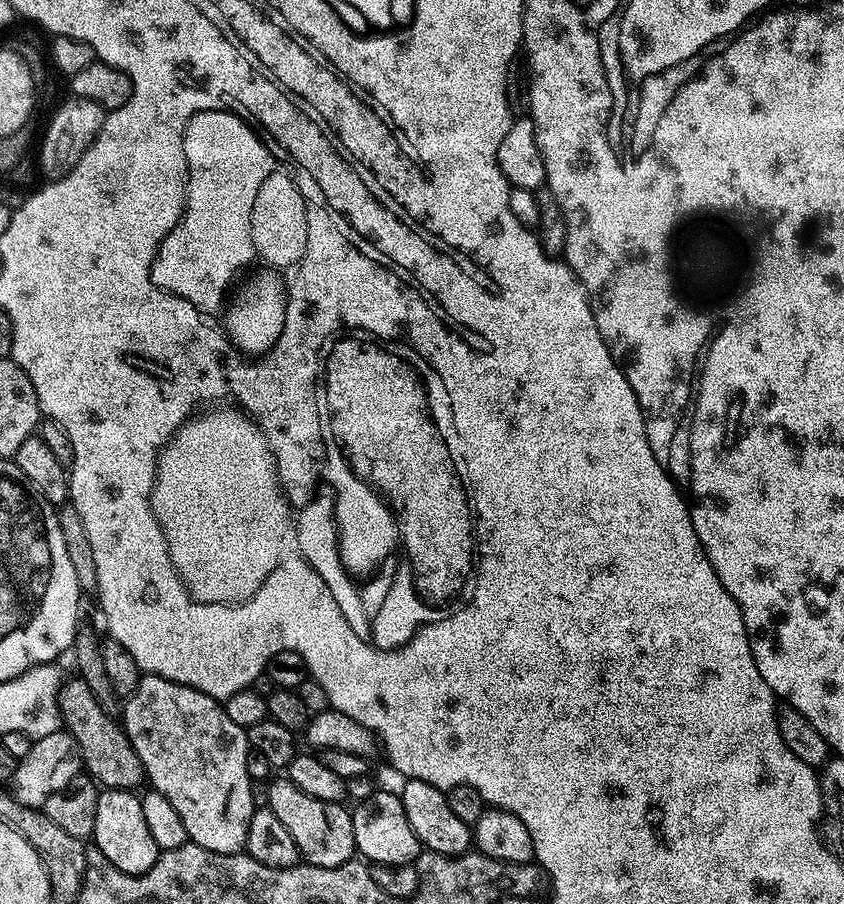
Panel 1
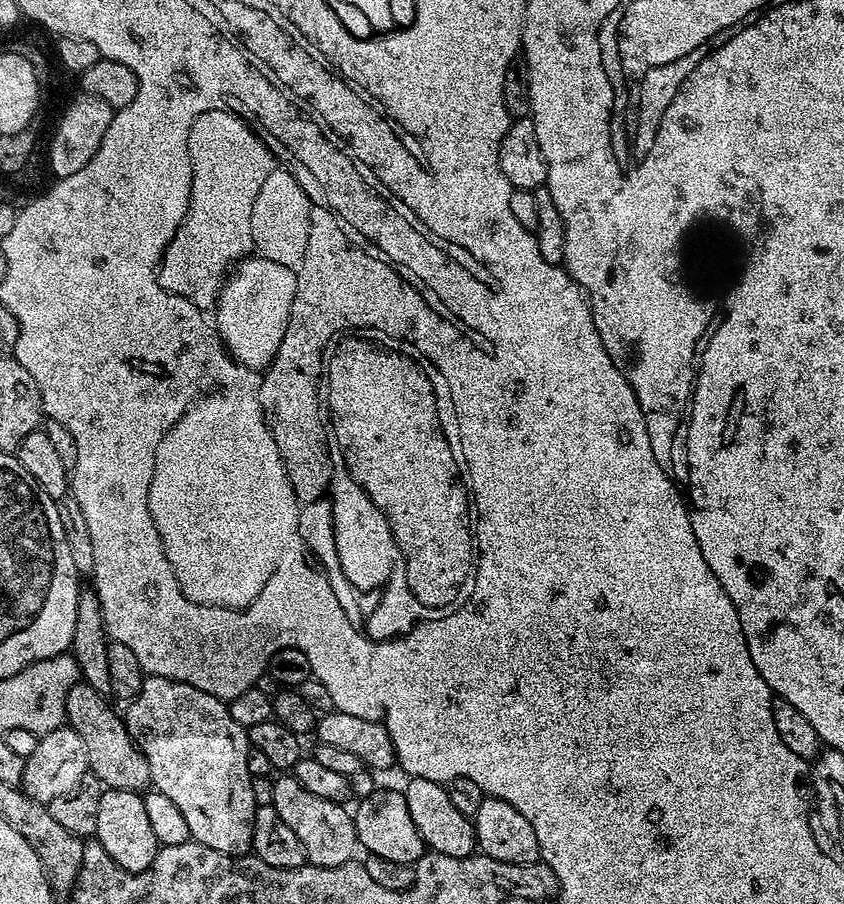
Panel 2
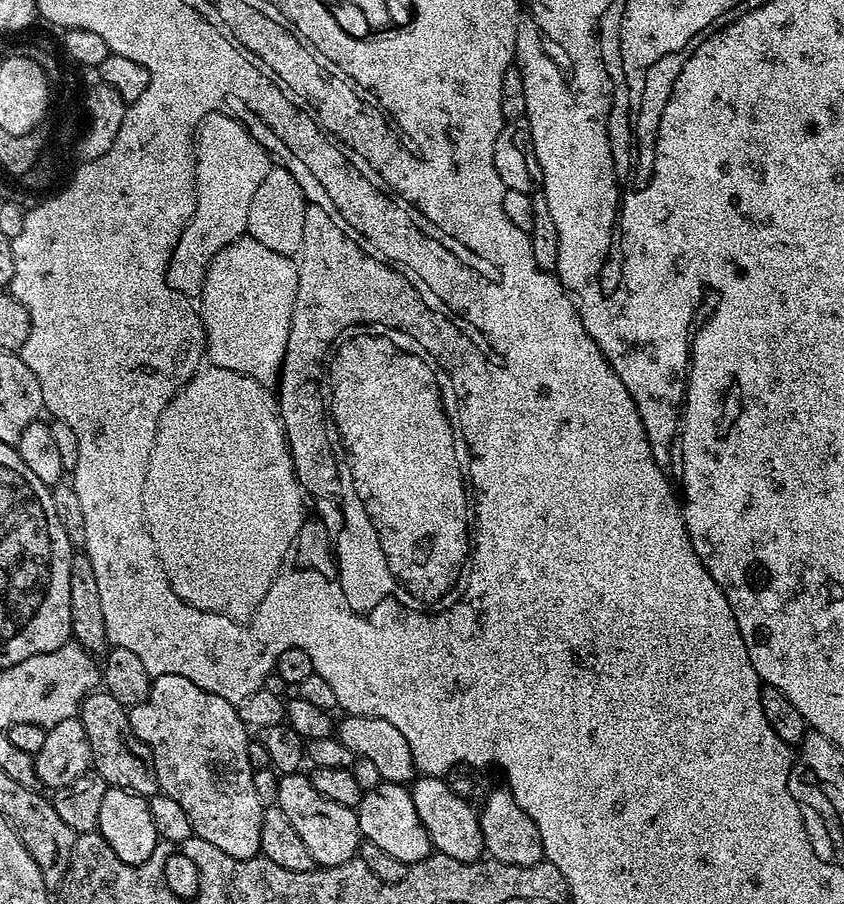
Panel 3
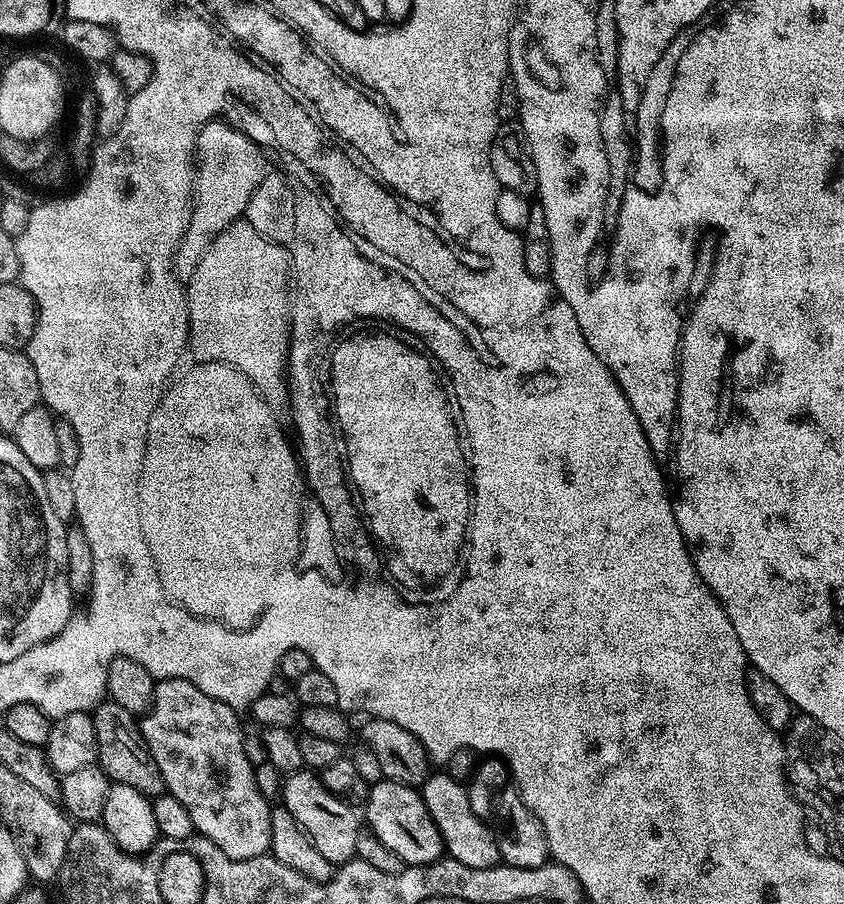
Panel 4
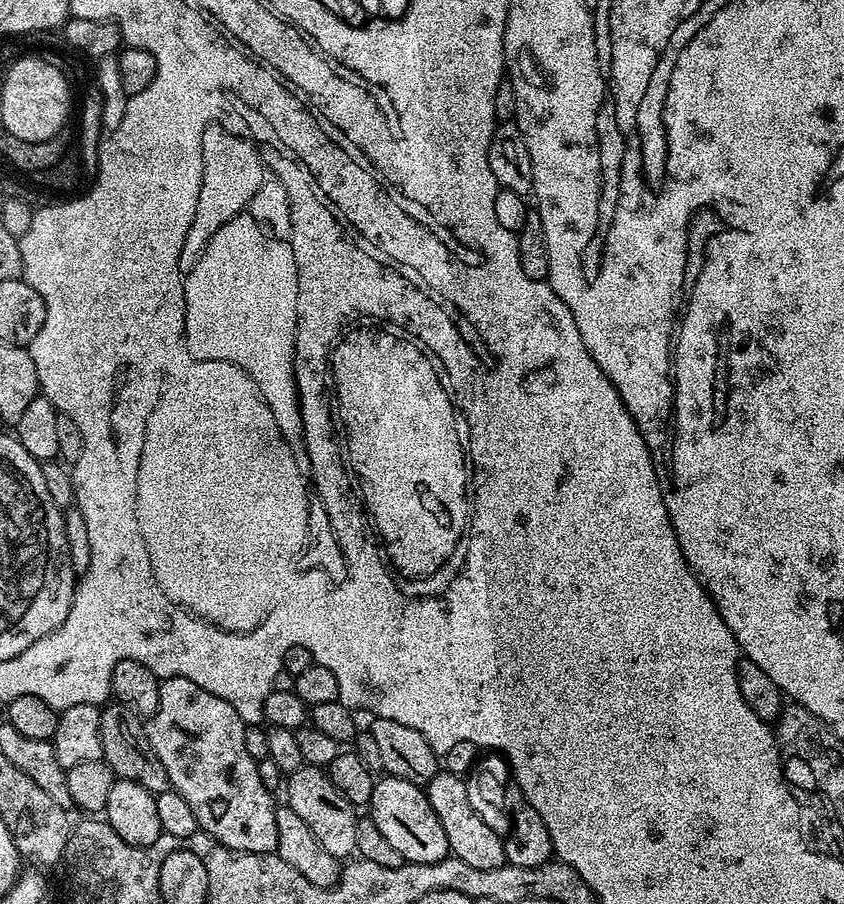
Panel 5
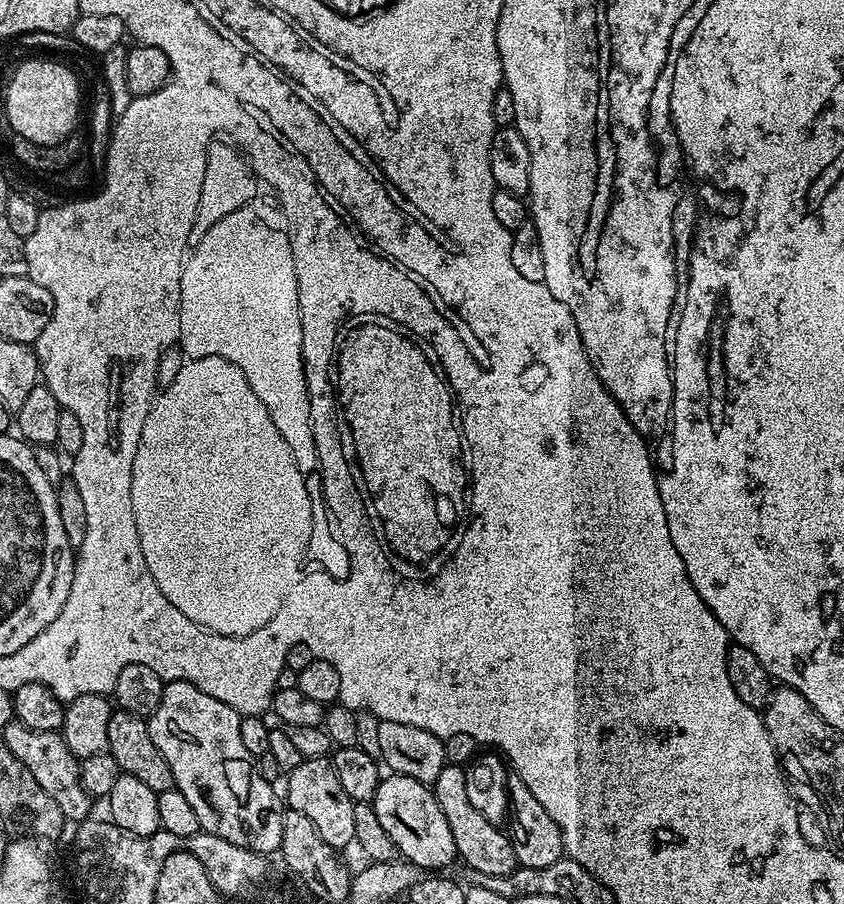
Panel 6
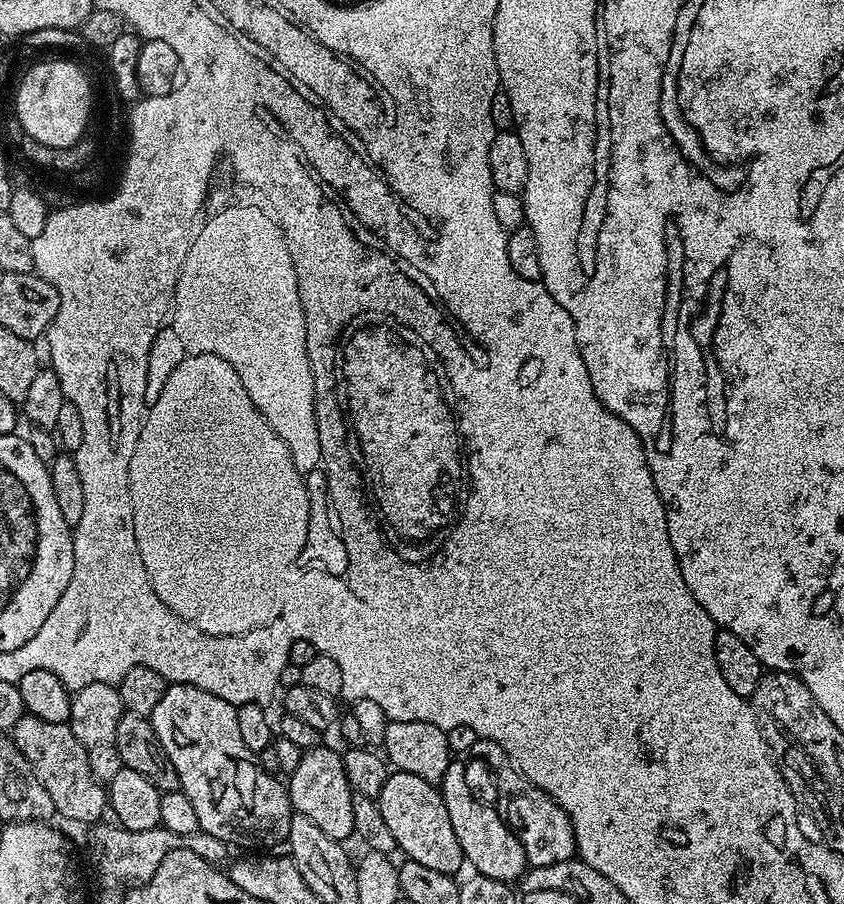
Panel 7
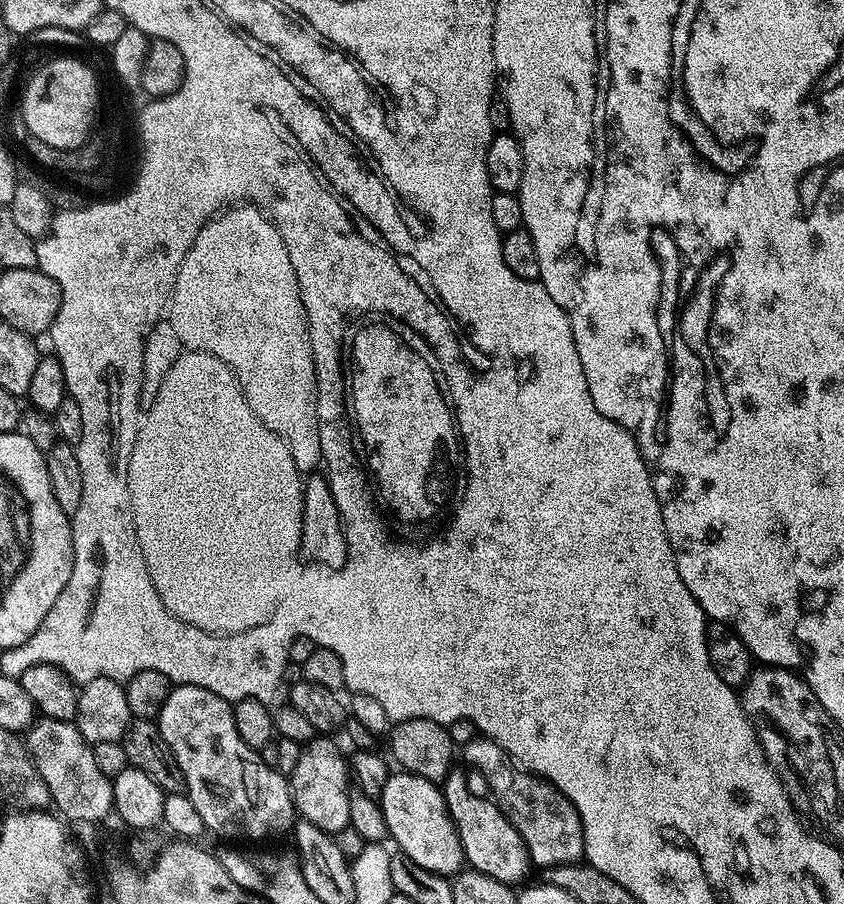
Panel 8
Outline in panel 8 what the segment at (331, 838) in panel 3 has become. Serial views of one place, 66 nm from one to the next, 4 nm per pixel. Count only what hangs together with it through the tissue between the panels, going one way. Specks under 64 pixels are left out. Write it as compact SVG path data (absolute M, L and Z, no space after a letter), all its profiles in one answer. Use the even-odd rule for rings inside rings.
M320 734L317 735L316 739L309 740L307 744L301 747L298 766L294 766L290 783L292 785L292 801L296 807L299 819L318 826L329 834L339 834L348 827L348 823L350 822L350 798L348 797L350 764L346 756L340 753L339 746L332 740L335 739Z

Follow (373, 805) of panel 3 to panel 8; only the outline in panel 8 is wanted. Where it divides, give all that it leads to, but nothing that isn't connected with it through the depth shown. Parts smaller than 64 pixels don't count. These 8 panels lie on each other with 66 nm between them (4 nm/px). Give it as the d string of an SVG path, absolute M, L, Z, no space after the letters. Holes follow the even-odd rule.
M403 770L389 775L386 790L380 795L380 809L386 818L391 843L405 852L418 866L437 872L439 876L455 877L466 861L458 830L444 801L444 793L433 781Z

